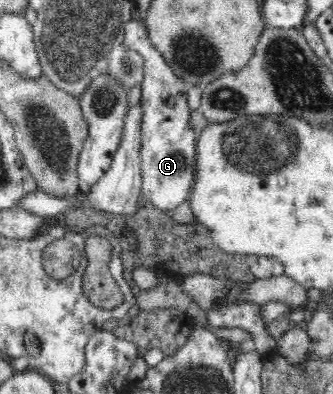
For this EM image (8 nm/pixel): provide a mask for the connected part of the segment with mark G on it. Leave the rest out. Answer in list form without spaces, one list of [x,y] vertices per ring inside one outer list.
[[[131,20],[125,27],[124,41],[126,48],[132,49],[140,53],[143,58],[144,72],[141,82],[141,102],[144,107],[144,122],[142,122],[142,146],[140,153],[140,169],[142,170],[140,198],[148,200],[160,210],[174,211],[175,208],[188,201],[192,186],[197,180],[198,175],[198,134],[192,129],[190,124],[190,116],[192,109],[188,107],[189,87],[182,77],[176,75],[176,71],[170,67],[168,61],[164,59],[162,52],[151,42],[149,38],[149,30],[144,20]]]

